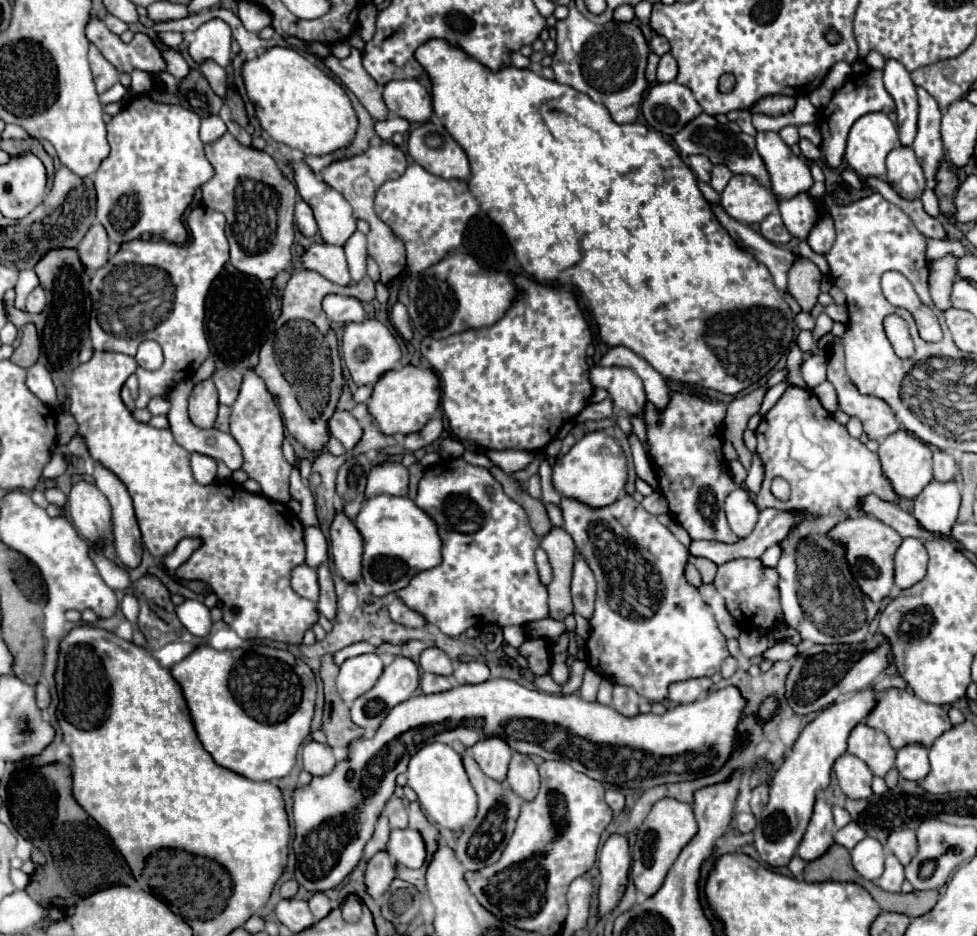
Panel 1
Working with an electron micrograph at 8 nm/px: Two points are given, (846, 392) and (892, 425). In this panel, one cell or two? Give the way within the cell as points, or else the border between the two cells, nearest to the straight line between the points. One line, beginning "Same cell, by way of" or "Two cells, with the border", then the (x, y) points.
Same cell, by way of (871, 414)

